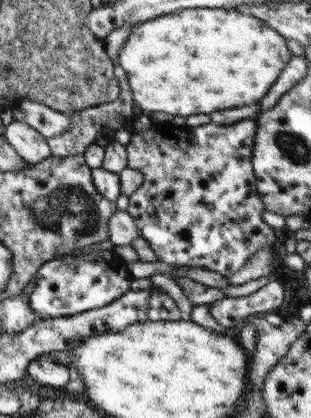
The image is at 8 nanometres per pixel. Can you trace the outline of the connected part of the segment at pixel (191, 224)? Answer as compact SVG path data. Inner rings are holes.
M242 119L227 125L215 125L209 122L195 127L155 124L154 128L143 131L143 133L131 132L129 143L124 146L126 149L126 167L140 171L143 181L128 196L126 212L133 218L135 227L138 229L138 235L146 241L151 251L156 255L157 260L164 261L169 265L206 269L207 271L214 271L215 273L229 276L241 269L248 262L248 259L251 259L259 251L260 247L274 246L276 243L274 229L268 227L261 220L261 213L263 213L264 207L257 195L256 181L252 172L251 148L253 140L255 140L255 131L256 119Z

